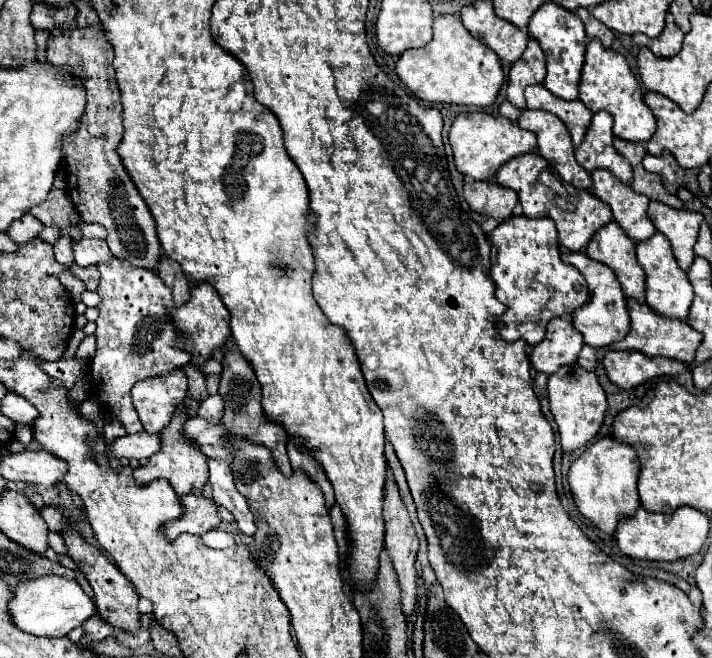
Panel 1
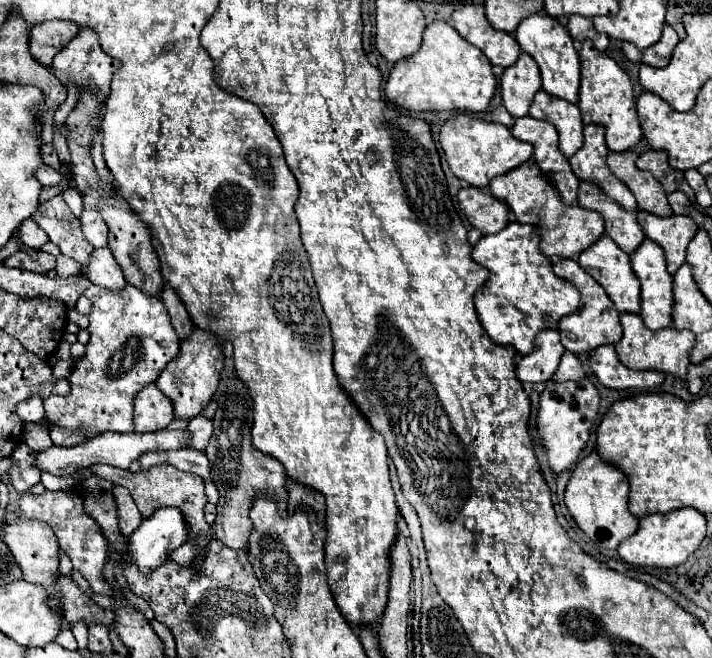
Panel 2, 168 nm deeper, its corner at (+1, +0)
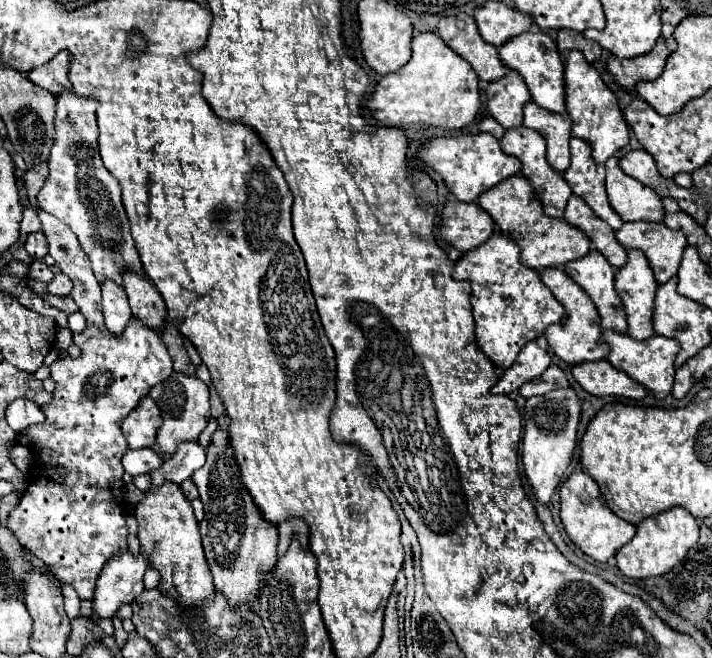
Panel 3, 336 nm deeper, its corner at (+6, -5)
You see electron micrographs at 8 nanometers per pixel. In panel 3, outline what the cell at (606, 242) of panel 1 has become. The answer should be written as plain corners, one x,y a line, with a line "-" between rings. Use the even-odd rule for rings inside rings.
592,250
584,258
566,264
564,272
590,294
598,314
602,316
602,328
610,328
620,334
628,332
624,304
614,288
616,270
608,260
604,260
604,256
600,256
598,250

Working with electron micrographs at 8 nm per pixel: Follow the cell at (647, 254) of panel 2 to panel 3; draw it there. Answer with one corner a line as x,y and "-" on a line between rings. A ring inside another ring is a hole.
630,250
628,262
616,272
616,292
624,302
628,334
636,340
646,340
656,334
652,328
656,290
658,284
644,252

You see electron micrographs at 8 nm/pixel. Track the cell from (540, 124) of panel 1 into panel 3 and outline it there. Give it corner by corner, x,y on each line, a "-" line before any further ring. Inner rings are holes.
518,126
518,128
510,128
506,130
502,142
502,150
506,154
514,154
520,158
522,162
522,174
532,182
536,196
540,198
542,206
544,206
544,214
552,216
552,218
562,218
568,198
572,196
572,190
568,186
568,182
564,180
564,176
556,170
552,170
552,166
546,162
546,140
544,136
540,136
536,130
526,128
526,126

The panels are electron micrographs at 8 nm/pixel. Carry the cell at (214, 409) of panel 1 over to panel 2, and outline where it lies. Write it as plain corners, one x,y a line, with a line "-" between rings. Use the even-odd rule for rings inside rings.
203,415
191,419
185,431
191,431
191,443
187,443
189,449
193,451
205,451
211,435
213,435
213,421
205,419

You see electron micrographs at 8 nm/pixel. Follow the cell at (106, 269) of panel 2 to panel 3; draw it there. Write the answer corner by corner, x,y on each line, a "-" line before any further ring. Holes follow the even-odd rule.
112,280
102,282
102,312
106,328
110,328
110,332
114,334
122,332
126,320
130,320
132,316
124,288

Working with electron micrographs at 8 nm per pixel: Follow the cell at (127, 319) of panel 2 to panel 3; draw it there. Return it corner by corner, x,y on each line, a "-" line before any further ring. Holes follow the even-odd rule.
136,316
130,318
120,336
102,326
86,326
84,332
74,332
74,344
82,348
82,354
78,358
56,360
50,366
50,376
56,380
56,390
52,394
52,402
42,406
46,420
22,432
32,442
40,470
36,480
32,480
32,484
20,498
18,506
14,506
14,510
10,512
8,528
24,548
28,548
44,564
50,564
54,568
60,582
68,582
82,600
92,600
96,578
100,576
104,564
128,547
124,510
126,502
122,502
124,468
120,464
120,458
128,450
128,442
122,434
120,424
154,384
170,376
172,358
162,344
160,332
146,326

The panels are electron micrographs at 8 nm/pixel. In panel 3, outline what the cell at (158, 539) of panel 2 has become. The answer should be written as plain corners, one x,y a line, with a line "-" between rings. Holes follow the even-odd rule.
124,550
114,556
102,576
98,576
98,588
94,594
94,612
100,618
112,618
122,604
134,602
144,592
144,572
150,566
146,554
132,554

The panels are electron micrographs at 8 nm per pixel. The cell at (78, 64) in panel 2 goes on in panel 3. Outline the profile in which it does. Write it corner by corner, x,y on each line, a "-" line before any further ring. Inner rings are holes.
64,90
56,96
56,136
48,162
50,174
38,192
38,206
72,228
84,252
92,260
92,270
98,282
114,280
122,286
122,272
126,268
132,268
138,274
144,274
144,270
130,236
130,224
120,200
120,184
104,168
98,154
98,104
100,102
94,96
80,96
74,90

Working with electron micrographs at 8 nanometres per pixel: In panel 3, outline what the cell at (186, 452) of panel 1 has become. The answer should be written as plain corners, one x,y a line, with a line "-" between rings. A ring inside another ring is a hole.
166,480
156,490
144,492
144,498
134,508
134,516
138,520
138,538
142,544
140,550
150,556
152,566
162,576
158,588
162,588
162,592
168,596
174,596
186,608
200,606
204,598
214,596
212,572
206,564
198,536
198,520
180,484

